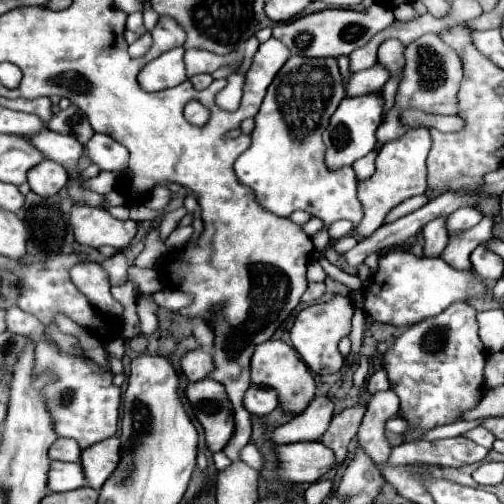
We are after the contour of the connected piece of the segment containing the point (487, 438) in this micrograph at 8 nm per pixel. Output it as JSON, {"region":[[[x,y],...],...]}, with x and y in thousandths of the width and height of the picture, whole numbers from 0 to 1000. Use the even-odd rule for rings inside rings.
{"region":[[[944,845],[944,849],[937,849],[937,853],[929,853],[929,857],[921,857],[921,865],[929,869],[929,873],[937,873],[937,877],[944,877],[944,881],[952,881],[952,885],[960,885],[960,889],[976,889],[976,877],[980,877],[980,865],[976,865],[976,857],[968,857],[964,849],[956,849],[956,845]]]}

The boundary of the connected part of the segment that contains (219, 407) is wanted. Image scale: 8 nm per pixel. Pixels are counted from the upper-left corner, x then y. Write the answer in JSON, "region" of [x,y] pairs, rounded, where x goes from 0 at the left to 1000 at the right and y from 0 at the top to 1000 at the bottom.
{"region":[[[405,750],[369,770],[369,790],[393,813],[389,829],[405,845],[417,897],[437,897],[464,861],[464,817],[448,770],[421,750]]]}

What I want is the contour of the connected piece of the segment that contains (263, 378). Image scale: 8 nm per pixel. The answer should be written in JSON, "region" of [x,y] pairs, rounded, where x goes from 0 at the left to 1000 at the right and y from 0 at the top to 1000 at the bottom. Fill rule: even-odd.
{"region":[[[532,675],[508,687],[500,706],[500,758],[508,766],[548,770],[556,786],[556,806],[579,813],[583,821],[595,821],[599,813],[607,813],[627,774],[627,762],[611,726],[599,718],[599,710],[591,710],[591,698],[560,675]]]}

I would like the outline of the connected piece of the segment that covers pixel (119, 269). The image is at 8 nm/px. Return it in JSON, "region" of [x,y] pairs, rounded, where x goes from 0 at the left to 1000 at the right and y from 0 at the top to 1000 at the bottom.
{"region":[[[234,500],[230,508],[206,516],[202,528],[214,536],[218,560],[226,567],[238,567],[238,563],[246,563],[254,556],[254,512],[250,512],[246,500]]]}

